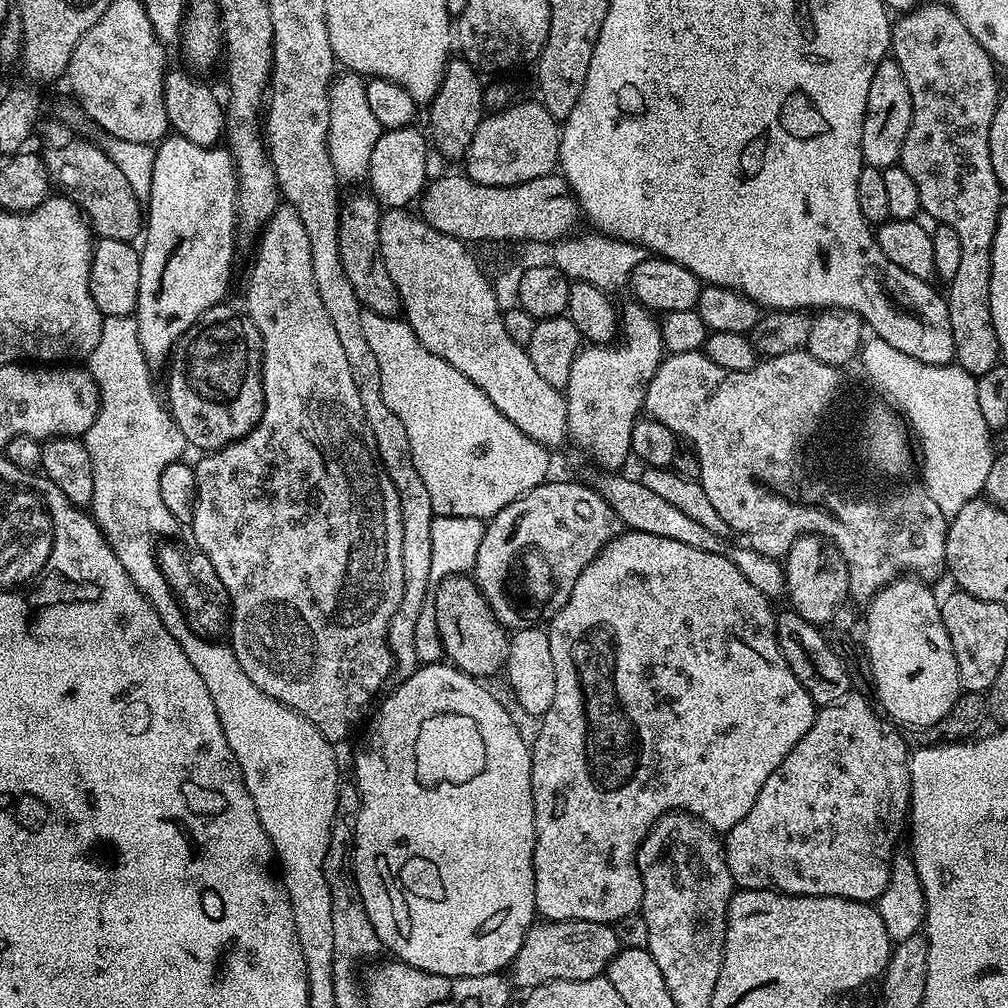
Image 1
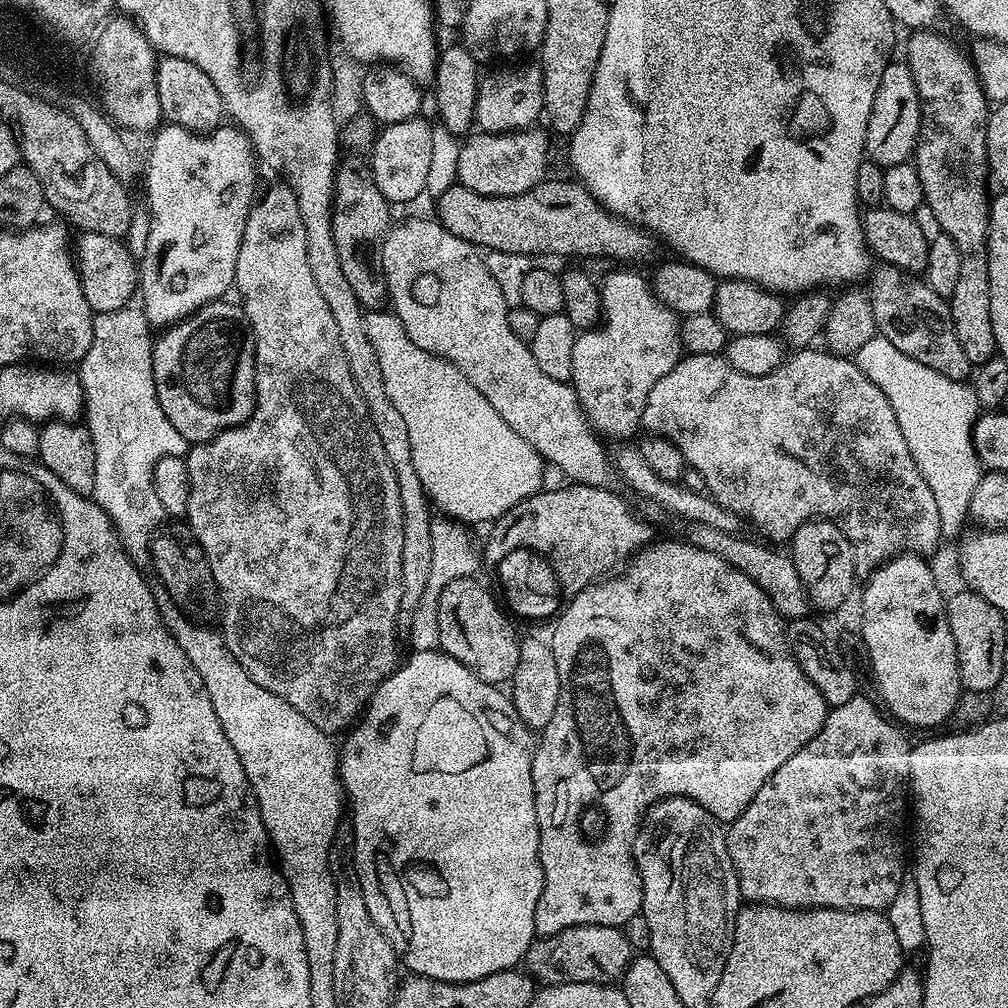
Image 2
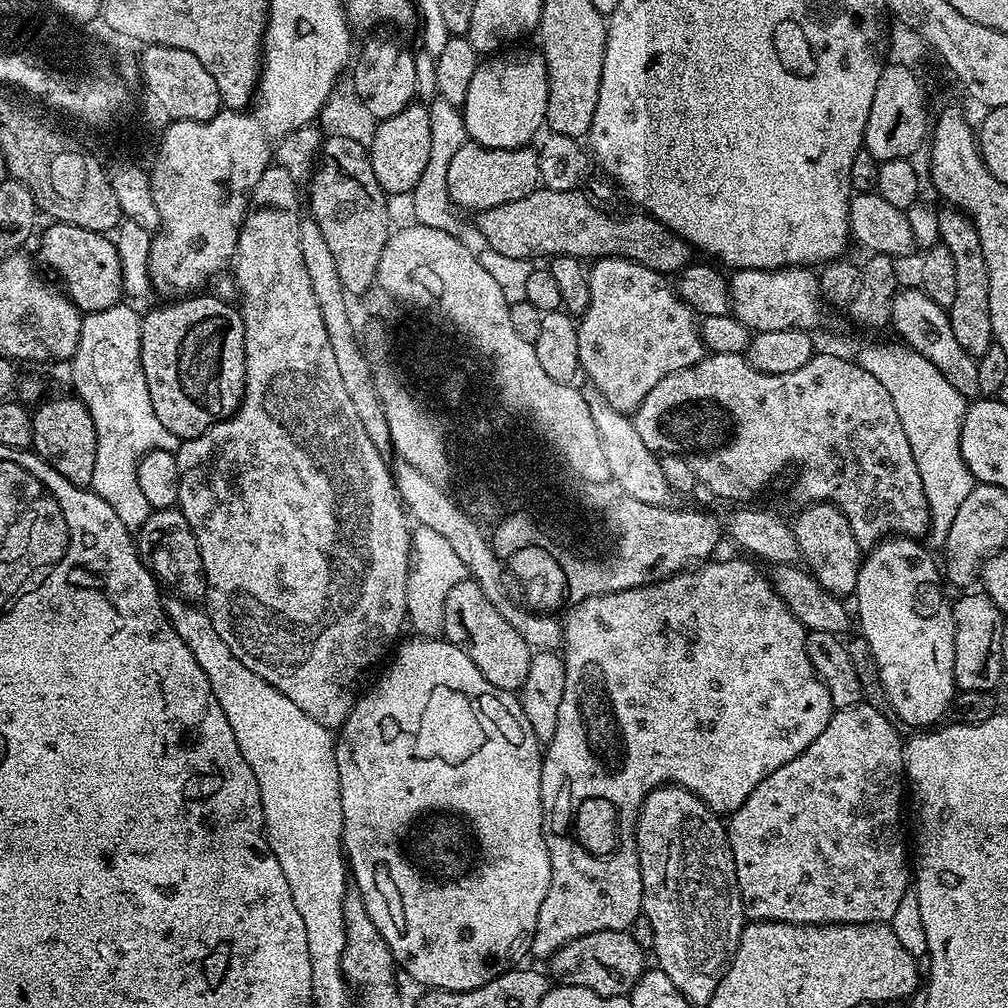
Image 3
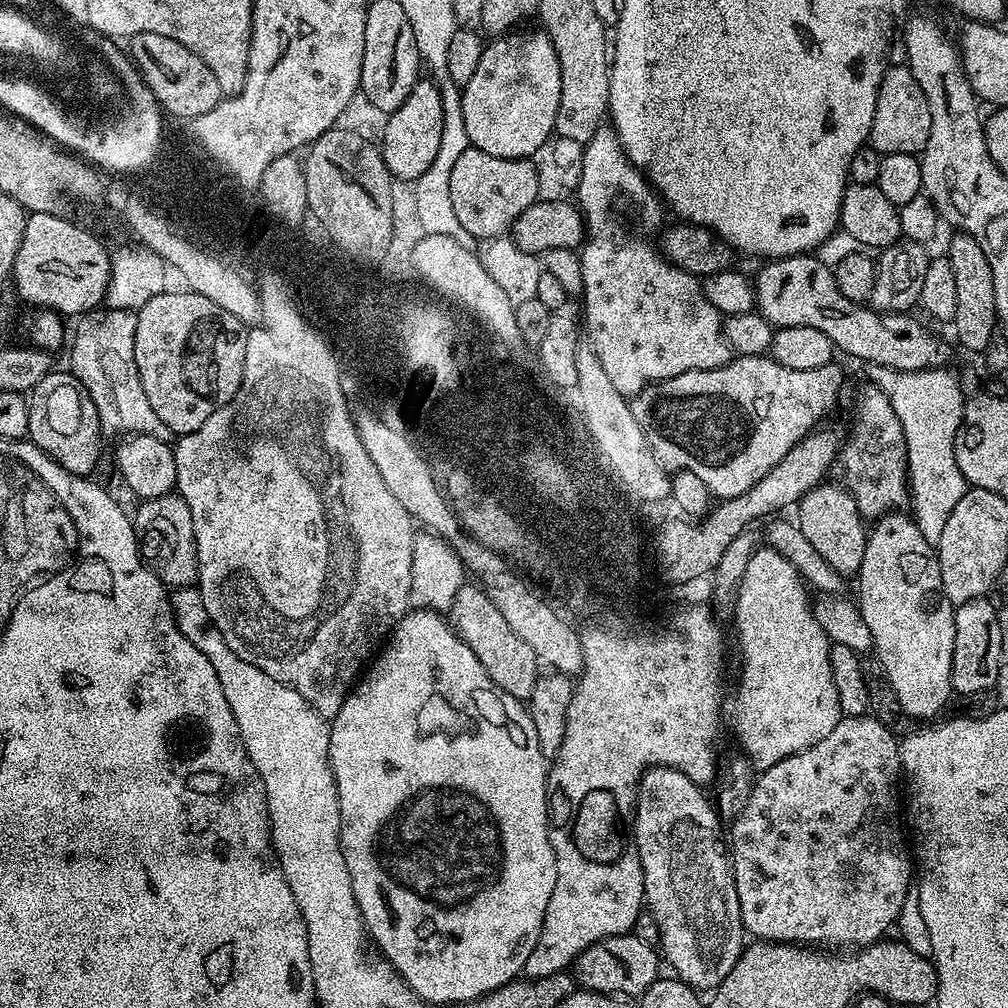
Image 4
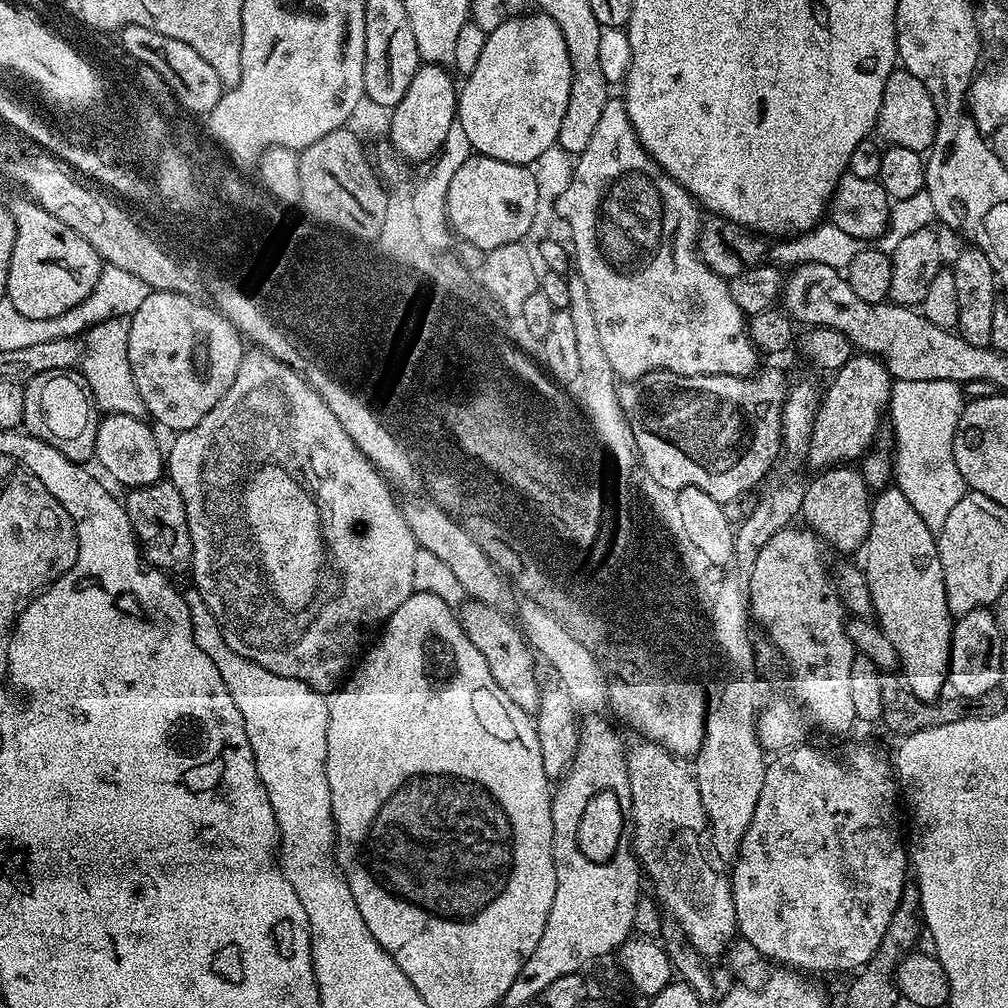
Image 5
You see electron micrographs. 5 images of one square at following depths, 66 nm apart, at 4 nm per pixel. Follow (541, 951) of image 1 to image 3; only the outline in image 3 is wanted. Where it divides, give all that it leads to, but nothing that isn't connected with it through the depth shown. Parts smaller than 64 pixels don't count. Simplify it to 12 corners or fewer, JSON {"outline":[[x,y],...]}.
{"outline":[[602,930],[550,957],[551,979],[628,996],[646,971],[631,931]]}

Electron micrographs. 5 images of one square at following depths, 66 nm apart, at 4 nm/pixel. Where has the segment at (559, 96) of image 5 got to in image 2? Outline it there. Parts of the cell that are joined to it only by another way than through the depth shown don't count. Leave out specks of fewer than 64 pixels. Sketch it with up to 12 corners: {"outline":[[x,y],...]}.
{"outline":[[539,63],[481,79],[475,127],[531,128],[544,111]]}

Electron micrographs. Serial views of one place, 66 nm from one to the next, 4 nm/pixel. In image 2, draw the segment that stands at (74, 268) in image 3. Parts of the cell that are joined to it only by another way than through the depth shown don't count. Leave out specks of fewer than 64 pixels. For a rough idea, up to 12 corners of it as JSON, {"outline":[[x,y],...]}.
{"outline":[[80,232],[74,259],[93,313],[129,307],[138,260],[114,236]]}

